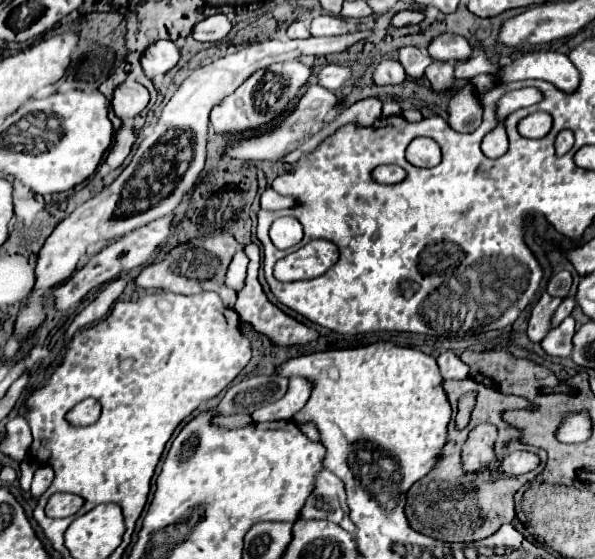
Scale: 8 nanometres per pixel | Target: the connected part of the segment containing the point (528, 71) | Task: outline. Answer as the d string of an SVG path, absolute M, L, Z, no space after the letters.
M533 51L517 57L511 65L501 69L501 81L515 79L543 79L559 87L563 93L575 93L579 89L579 71L567 55L557 51Z

